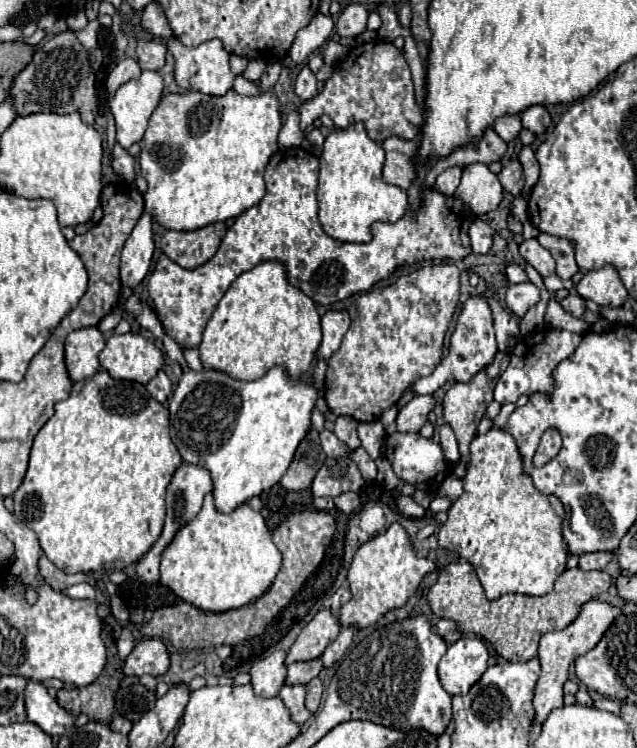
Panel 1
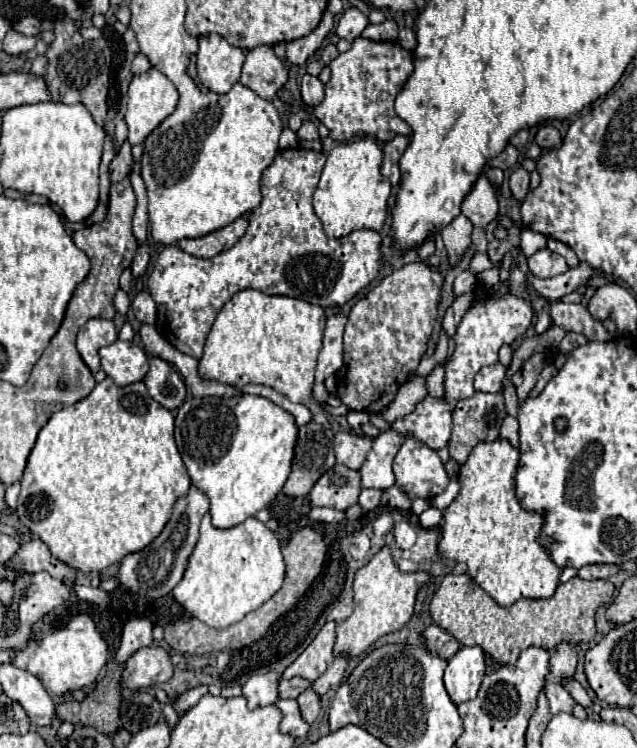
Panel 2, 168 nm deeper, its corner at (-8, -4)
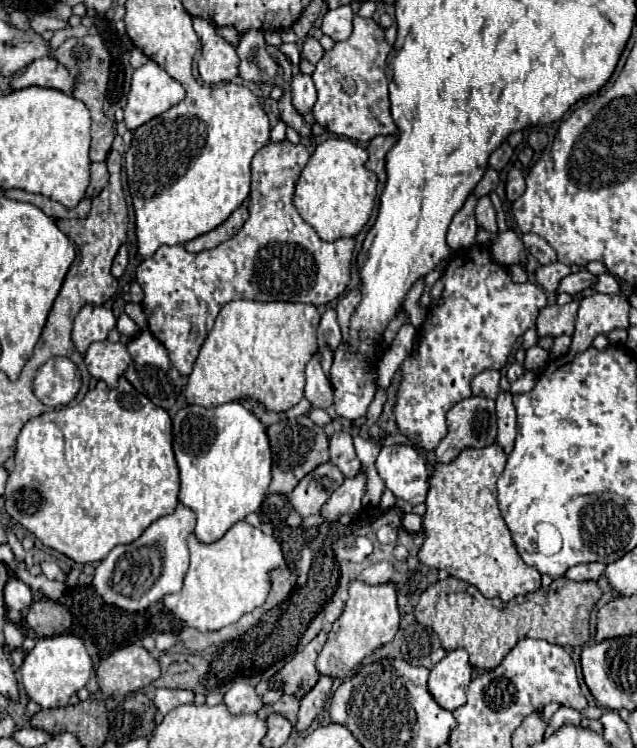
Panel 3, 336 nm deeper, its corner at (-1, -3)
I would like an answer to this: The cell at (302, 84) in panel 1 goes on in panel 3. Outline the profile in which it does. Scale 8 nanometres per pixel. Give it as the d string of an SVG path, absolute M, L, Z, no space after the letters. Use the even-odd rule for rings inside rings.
M295 74L291 82L291 94L293 94L293 106L299 114L311 112L315 104L315 86L311 82L311 76L305 74Z

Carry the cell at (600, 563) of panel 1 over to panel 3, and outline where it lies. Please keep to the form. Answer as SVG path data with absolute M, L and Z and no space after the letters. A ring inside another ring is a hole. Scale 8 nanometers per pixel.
M577 564L567 570L569 580L599 580L603 574L605 566L603 564Z

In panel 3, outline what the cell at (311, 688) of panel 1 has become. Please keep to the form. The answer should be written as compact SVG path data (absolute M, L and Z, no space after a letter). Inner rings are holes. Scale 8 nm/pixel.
M281 696L275 704L263 706L261 712L259 712L259 716L261 716L261 718L267 718L269 714L281 714L281 716L285 716L291 724L295 724L297 710L299 710L299 700L297 700L295 696Z

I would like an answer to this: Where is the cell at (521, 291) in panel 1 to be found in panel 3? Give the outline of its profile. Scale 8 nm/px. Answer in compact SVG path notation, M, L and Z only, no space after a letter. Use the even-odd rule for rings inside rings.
M579 270L577 274L569 274L567 278L563 278L563 282L559 284L557 292L567 292L567 294L579 294L585 288L591 288L597 282L597 276L593 276L587 270Z

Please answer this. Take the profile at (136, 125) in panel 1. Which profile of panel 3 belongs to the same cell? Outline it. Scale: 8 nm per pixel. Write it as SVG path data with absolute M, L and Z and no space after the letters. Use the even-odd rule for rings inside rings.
M149 60L137 68L131 80L131 92L125 106L125 124L129 130L167 112L185 98L185 88L171 78L157 62Z

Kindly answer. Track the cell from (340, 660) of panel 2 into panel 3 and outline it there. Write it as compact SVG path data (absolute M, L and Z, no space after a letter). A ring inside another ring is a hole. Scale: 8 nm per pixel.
M321 676L319 682L315 684L315 688L303 696L301 700L301 708L299 708L299 714L297 714L297 724L295 724L295 732L305 732L313 720L323 712L325 708L325 702L331 694L331 684L333 680L327 678L327 676Z

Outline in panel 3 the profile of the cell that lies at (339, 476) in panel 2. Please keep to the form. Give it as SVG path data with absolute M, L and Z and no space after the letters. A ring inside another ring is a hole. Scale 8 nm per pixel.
M325 462L303 476L287 498L293 510L301 518L307 518L321 510L323 502L327 502L327 498L343 484L343 480L345 478L339 474L339 468L333 462Z

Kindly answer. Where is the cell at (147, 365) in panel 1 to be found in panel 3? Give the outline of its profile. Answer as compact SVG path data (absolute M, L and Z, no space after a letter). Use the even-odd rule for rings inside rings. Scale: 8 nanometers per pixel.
M93 342L85 352L85 364L93 378L115 388L119 376L123 376L125 368L131 364L131 354L127 354L125 344L121 342Z

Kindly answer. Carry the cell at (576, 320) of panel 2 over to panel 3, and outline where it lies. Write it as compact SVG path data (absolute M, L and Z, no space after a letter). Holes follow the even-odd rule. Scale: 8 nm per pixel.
M573 300L571 304L565 304L565 306L547 306L539 312L539 318L537 318L537 334L539 338L543 336L561 336L561 334L567 334L571 336L573 330L575 330L575 314L577 314L577 308L579 308L579 302Z

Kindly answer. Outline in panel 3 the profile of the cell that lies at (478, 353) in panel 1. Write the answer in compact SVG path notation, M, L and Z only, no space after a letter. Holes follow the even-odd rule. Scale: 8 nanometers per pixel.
M485 370L483 374L475 376L471 382L473 394L495 400L499 394L499 378L501 378L501 374L497 370Z

